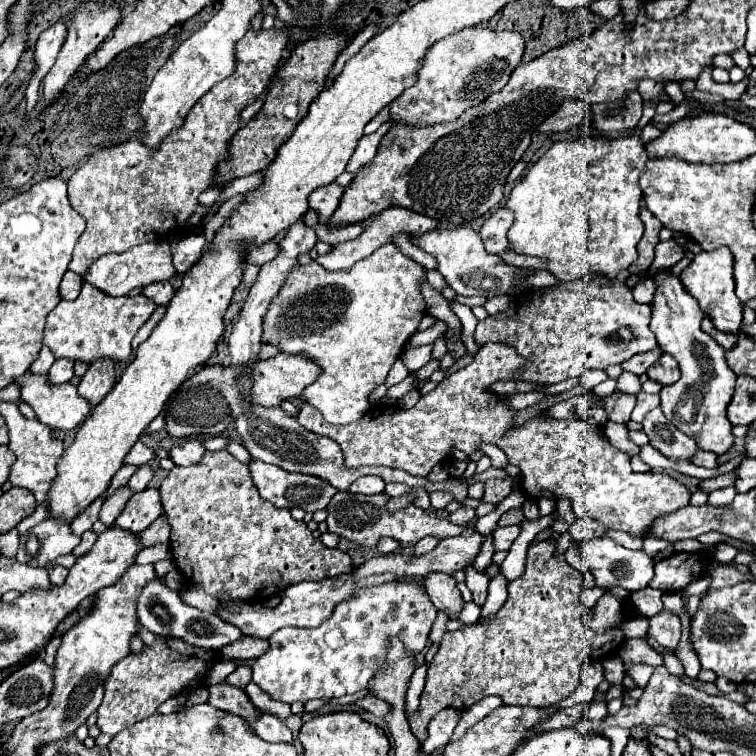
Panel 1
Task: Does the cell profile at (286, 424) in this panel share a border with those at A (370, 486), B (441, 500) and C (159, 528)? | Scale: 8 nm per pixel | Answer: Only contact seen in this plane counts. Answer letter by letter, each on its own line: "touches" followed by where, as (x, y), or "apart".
A: touches (367, 475)
B: touches (443, 491)
C: apart

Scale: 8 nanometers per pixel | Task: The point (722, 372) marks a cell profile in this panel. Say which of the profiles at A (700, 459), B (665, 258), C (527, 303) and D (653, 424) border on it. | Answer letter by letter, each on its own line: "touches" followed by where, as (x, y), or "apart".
A: touches (708, 451)
B: touches (659, 271)
C: touches (650, 326)
D: touches (678, 427)

